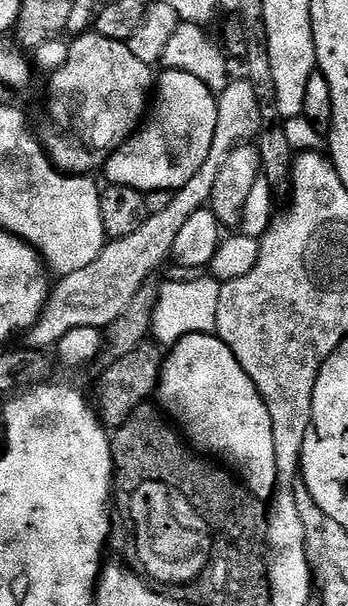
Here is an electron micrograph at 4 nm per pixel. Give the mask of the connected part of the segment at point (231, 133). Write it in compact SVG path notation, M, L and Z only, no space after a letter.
M240 77L233 83L231 80L224 90L219 92L216 108L218 125L214 133L214 145L202 169L198 169L198 173L188 184L171 196L170 209L157 215L149 214L148 220L144 222L142 229L138 229L138 233L105 242L102 253L94 261L90 261L86 269L78 269L78 273L63 276L57 282L60 284L51 288L48 304L44 307L40 320L27 332L29 348L55 348L70 333L107 329L126 315L135 294L142 289L144 283L153 278L152 274L163 265L164 258L171 256L172 246L182 230L182 225L185 225L194 213L209 206L218 173L222 173L222 165L226 165L226 157L230 157L236 147L251 144L261 133L264 119L254 85L247 77Z

